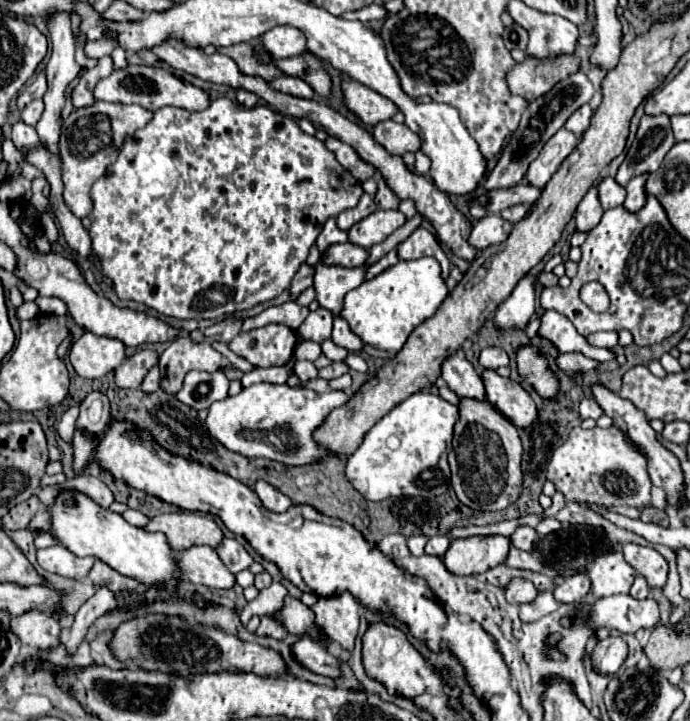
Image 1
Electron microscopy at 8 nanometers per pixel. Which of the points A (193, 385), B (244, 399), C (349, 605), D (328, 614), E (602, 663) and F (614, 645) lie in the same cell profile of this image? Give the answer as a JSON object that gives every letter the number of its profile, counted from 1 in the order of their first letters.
{"A":1,"B":2,"C":3,"D":3,"E":4,"F":4}

